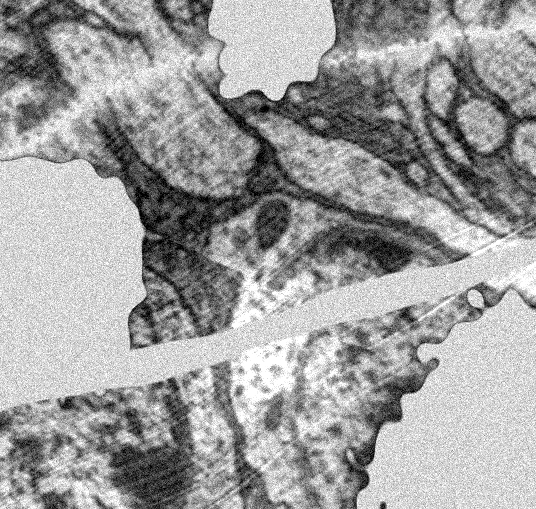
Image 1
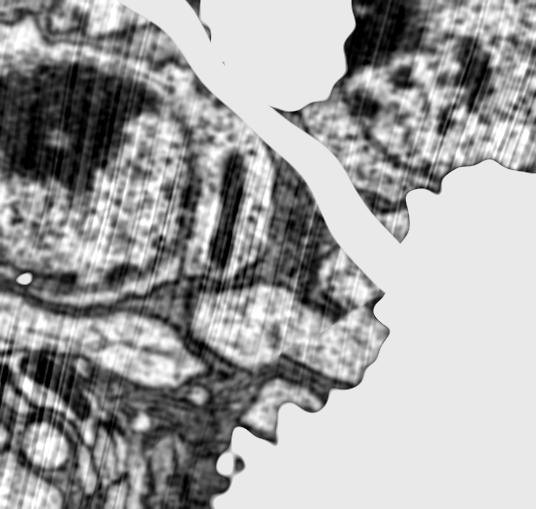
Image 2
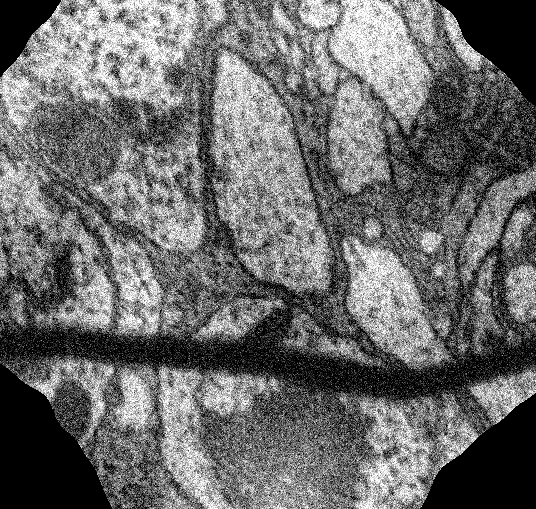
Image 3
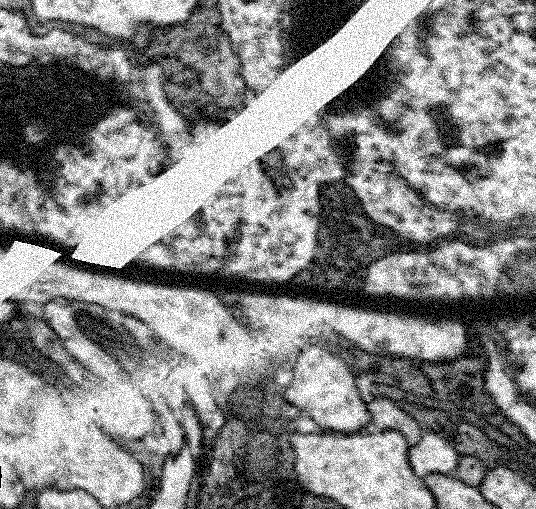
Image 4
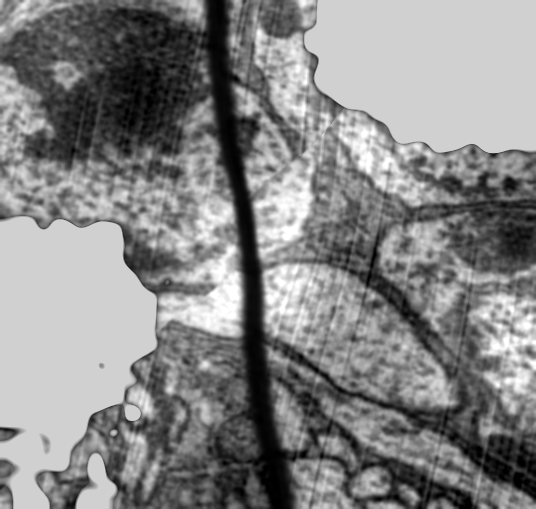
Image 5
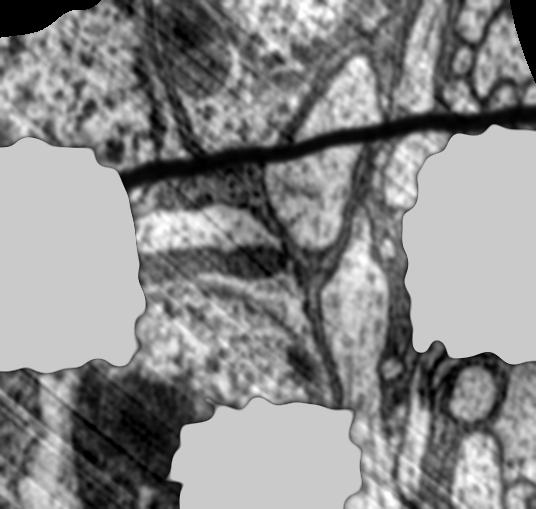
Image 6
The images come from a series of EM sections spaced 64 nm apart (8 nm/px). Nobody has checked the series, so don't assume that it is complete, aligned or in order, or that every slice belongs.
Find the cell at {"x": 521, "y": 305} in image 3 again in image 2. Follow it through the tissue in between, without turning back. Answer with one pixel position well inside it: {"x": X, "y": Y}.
{"x": 43, "y": 444}

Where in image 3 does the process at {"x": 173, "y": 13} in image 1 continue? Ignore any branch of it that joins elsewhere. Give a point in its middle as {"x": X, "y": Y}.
{"x": 328, "y": 71}

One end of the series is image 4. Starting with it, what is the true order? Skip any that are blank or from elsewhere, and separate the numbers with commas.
4, 2, 3, 6, 5, 1

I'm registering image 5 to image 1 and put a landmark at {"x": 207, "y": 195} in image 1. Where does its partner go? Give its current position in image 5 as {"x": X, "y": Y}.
{"x": 312, "y": 268}

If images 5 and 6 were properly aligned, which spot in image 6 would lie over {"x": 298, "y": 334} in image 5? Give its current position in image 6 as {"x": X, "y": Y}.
{"x": 337, "y": 167}

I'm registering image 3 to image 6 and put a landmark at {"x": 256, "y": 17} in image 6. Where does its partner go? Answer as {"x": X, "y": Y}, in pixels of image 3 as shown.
{"x": 111, "y": 78}

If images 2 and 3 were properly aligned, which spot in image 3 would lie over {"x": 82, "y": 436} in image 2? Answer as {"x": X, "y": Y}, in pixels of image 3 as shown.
{"x": 490, "y": 272}

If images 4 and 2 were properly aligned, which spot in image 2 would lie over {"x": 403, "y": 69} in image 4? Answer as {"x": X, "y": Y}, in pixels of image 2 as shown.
{"x": 431, "y": 16}

